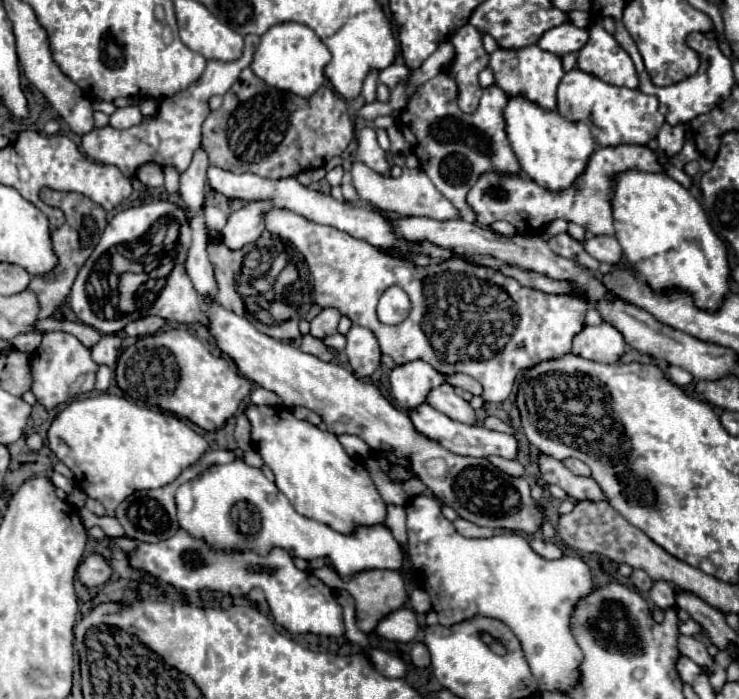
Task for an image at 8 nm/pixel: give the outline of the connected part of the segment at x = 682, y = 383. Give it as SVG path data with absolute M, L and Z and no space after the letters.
M668 365L666 375L668 375L668 379L670 379L672 383L676 383L678 387L688 387L688 385L694 381L694 377L692 377L688 371L684 371L684 369L676 367L676 365Z

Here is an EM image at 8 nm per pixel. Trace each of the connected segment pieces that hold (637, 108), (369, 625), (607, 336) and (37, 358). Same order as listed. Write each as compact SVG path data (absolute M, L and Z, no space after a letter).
M580 69L568 71L558 85L558 113L568 121L590 121L594 139L600 147L610 145L646 145L658 133L664 117L658 113L658 99L638 89L614 87Z
M362 571L346 583L346 589L356 601L356 625L364 633L372 633L382 617L408 599L400 571Z
M608 323L598 327L584 327L572 345L572 353L598 363L616 363L626 351L626 341L620 331Z
M64 331L44 333L40 347L30 357L30 375L32 375L30 391L44 409L54 409L62 403L72 401L78 395L90 393L96 383L96 371L98 365L92 361L90 349L84 347L74 335Z

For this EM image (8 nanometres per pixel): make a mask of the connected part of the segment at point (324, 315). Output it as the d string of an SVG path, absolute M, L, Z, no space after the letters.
M324 309L310 325L310 335L316 337L316 339L324 339L328 335L334 335L336 333L336 327L338 327L338 321L340 321L340 311L336 309Z

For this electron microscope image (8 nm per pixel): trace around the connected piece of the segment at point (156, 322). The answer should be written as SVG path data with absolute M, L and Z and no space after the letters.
M142 317L142 319L136 319L136 321L128 323L128 325L124 327L124 331L126 331L128 335L132 335L132 337L146 337L146 335L156 333L156 331L162 329L164 325L166 325L166 321L160 319L160 317Z

